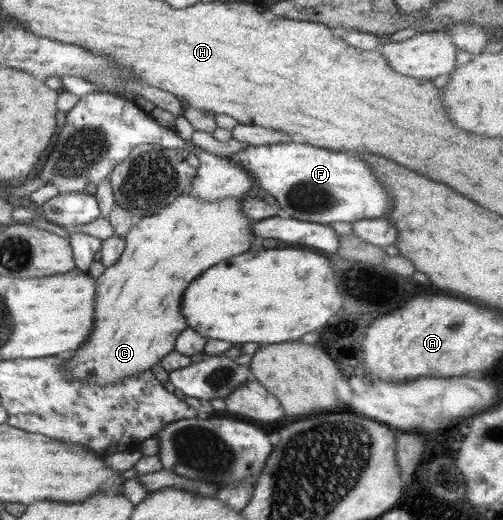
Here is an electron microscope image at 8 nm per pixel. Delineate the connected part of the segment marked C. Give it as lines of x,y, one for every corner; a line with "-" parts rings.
192,181
186,192
180,194
169,206
143,217
130,226
125,237
125,248
114,265
105,268
96,279
96,329
88,337
90,341
76,351
70,363
67,362
67,376
80,380
90,380
100,385
112,384
118,380
134,376
142,371
151,370
160,359
175,350
175,342
180,333
188,327
184,314
180,310
182,295
192,281
202,275
212,265
248,251
256,236
252,234
252,221
240,206
240,198
228,197
214,202
204,202
198,196
190,194

